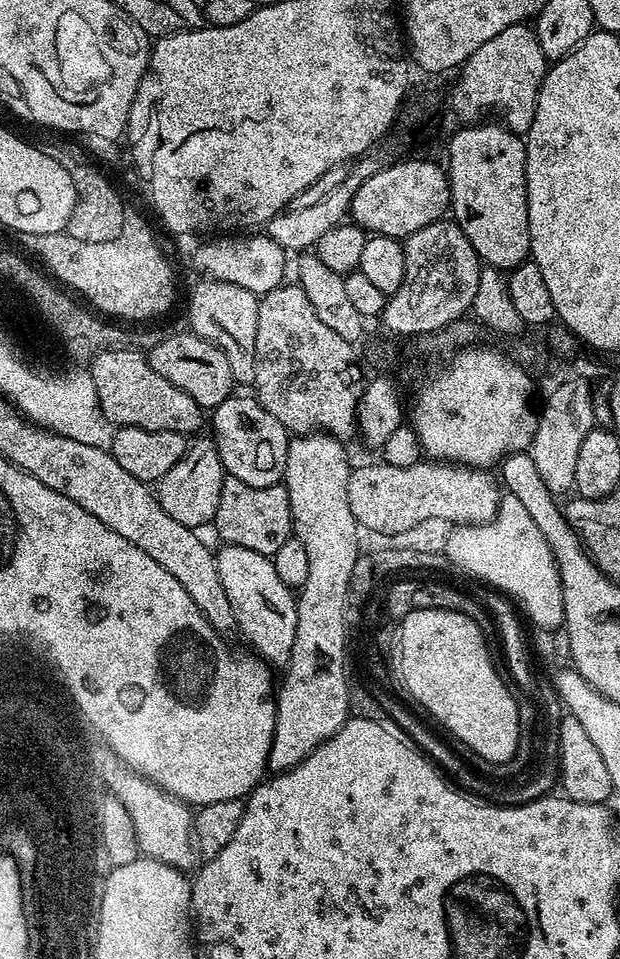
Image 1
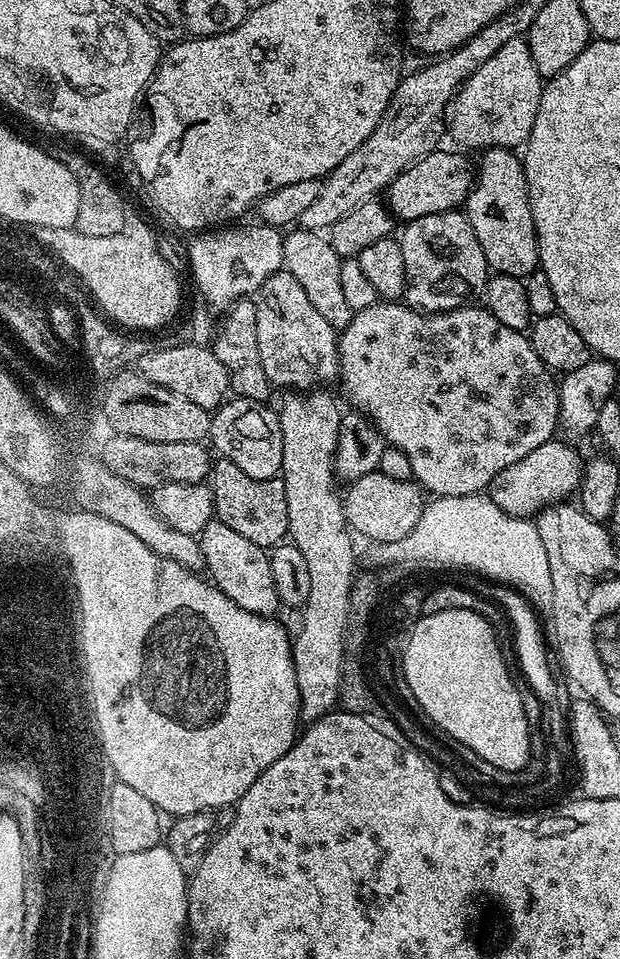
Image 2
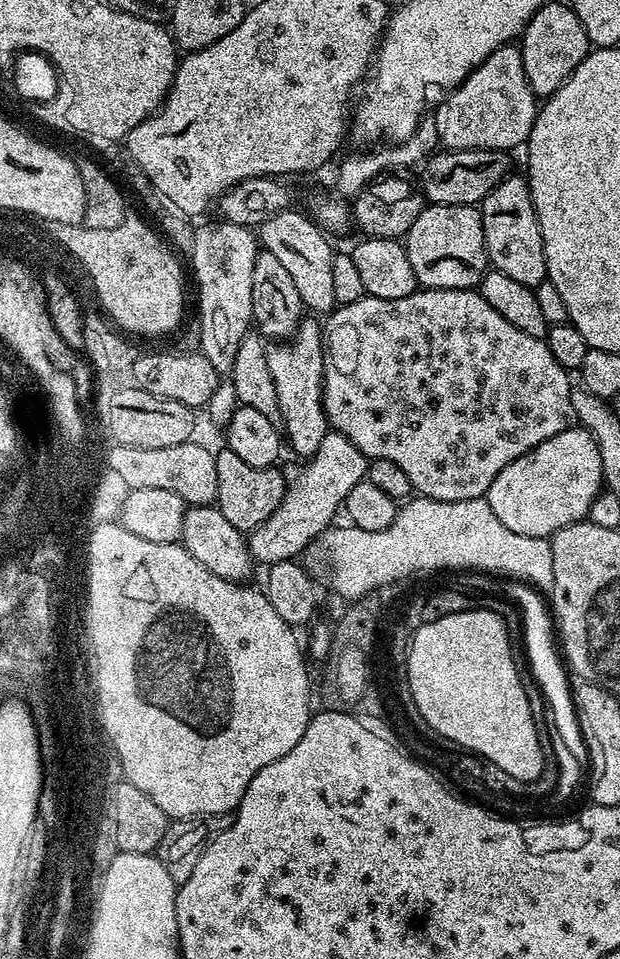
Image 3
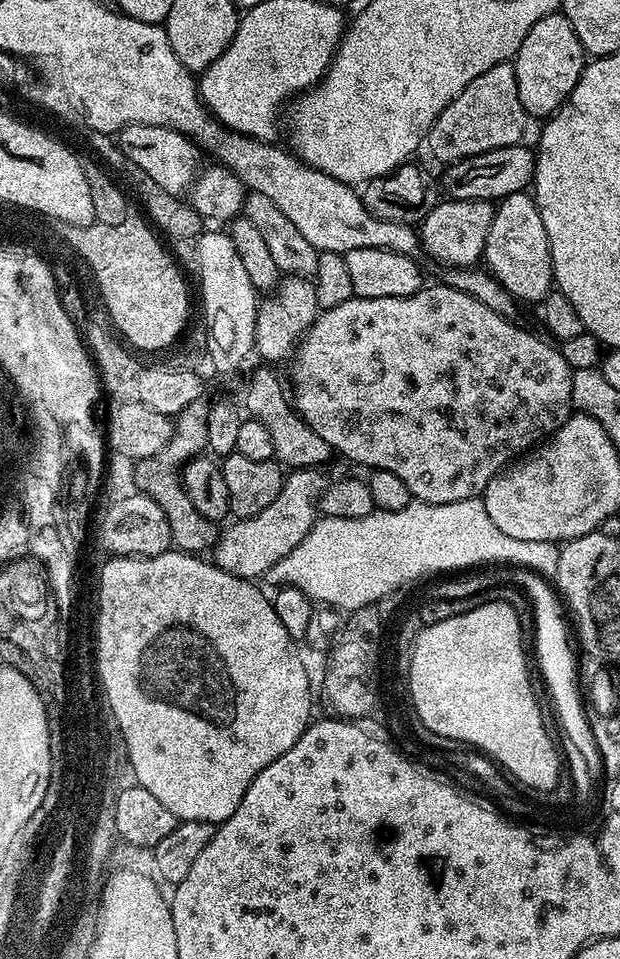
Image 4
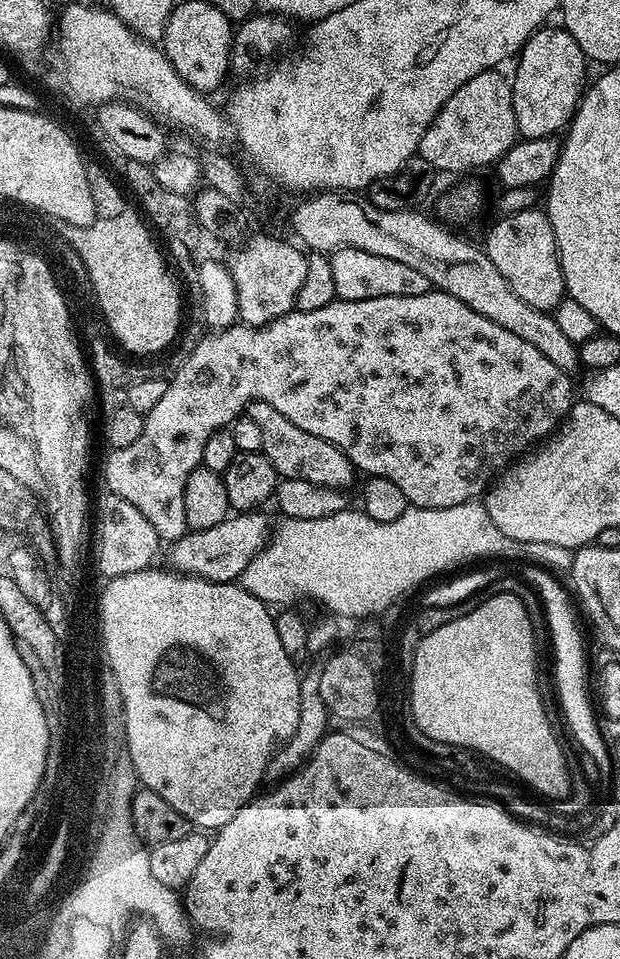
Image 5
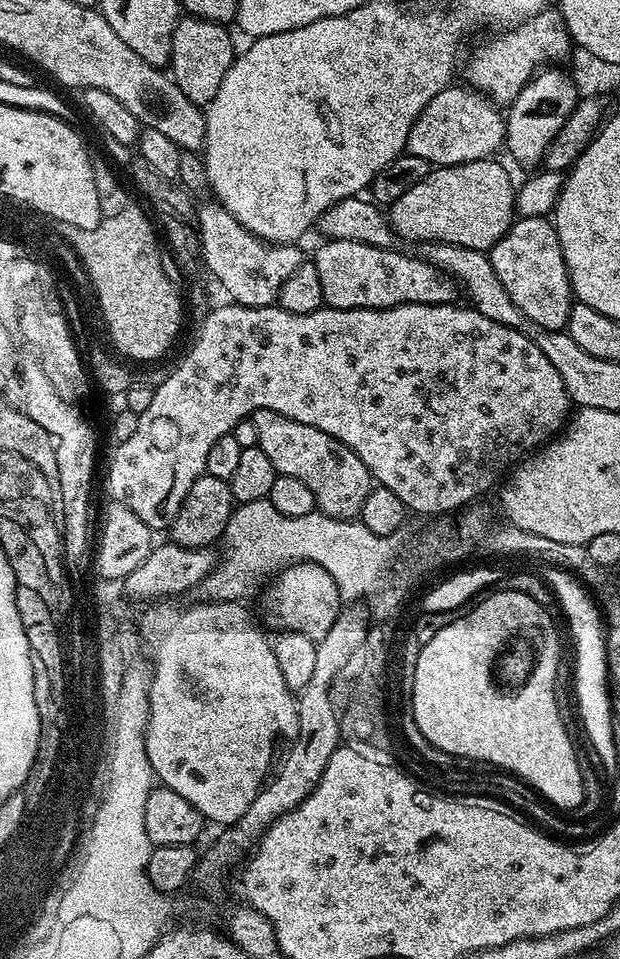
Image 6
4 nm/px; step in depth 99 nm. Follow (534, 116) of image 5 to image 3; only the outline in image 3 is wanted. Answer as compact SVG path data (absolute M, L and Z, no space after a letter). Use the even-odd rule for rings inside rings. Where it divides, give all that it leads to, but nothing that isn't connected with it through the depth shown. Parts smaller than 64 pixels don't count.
M568 2L543 4L528 20L519 37L518 47L522 54L522 66L526 70L526 82L530 82L530 90L538 98L553 96L590 51L586 30Z

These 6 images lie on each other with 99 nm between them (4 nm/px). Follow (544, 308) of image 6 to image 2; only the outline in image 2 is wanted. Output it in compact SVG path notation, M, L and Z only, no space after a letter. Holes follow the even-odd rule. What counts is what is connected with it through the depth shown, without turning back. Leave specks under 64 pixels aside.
M486 148L478 160L476 180L462 208L493 273L527 278L540 267L534 218L528 201L523 159L511 148Z

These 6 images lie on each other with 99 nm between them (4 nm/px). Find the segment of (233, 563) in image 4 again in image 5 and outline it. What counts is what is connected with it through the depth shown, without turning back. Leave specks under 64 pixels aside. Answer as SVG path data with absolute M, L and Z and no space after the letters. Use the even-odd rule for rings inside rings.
M254 511L237 513L210 530L189 531L182 538L171 543L169 565L185 575L198 576L203 580L231 583L237 579L242 570L256 557L270 538L270 526L265 513Z

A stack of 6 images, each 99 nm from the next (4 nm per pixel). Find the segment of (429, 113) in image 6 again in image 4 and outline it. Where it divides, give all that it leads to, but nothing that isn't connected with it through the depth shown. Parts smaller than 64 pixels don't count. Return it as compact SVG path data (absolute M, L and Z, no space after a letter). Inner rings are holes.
M511 63L490 66L486 74L478 74L478 78L474 78L474 82L470 82L470 86L466 86L466 90L462 90L462 94L458 94L458 98L454 98L454 102L450 102L450 106L446 106L442 114L438 114L434 126L428 132L426 148L441 160L441 165L447 166L462 158L486 154L486 150L498 150L502 146L521 143L525 139L524 127L528 123L530 117L518 98L518 78L515 67Z

